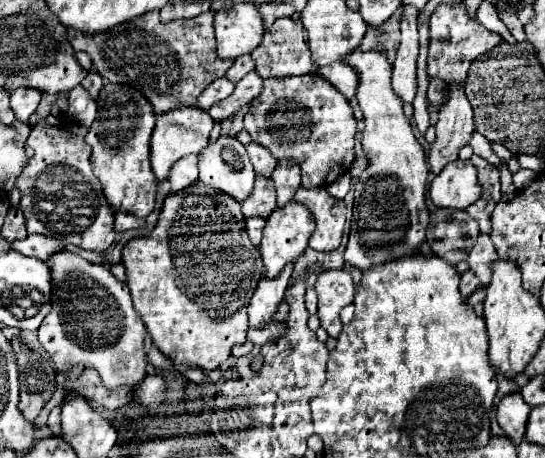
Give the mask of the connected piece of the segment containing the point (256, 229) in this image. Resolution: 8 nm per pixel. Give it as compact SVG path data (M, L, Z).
M247 219L245 221L245 229L247 229L247 235L251 239L251 243L255 243L255 247L261 243L261 237L263 237L263 227L265 227L265 219Z

